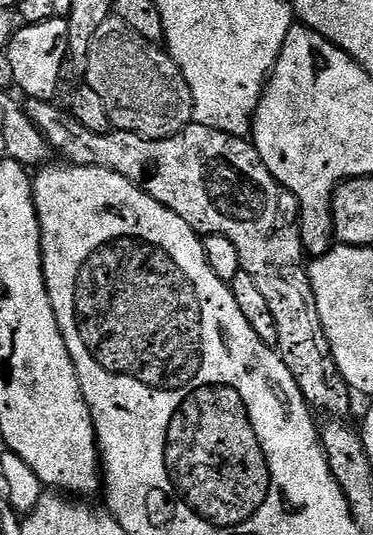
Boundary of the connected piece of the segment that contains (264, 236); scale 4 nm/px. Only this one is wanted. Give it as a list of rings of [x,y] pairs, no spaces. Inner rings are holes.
[[[31,98],[24,107],[28,117],[46,138],[47,144],[56,154],[63,154],[67,163],[108,168],[108,172],[124,176],[145,194],[152,196],[152,200],[176,212],[176,216],[187,222],[199,236],[223,234],[228,236],[228,240],[232,240],[232,244],[236,244],[242,270],[252,276],[252,281],[256,288],[260,288],[264,300],[268,300],[268,309],[276,319],[276,329],[280,335],[276,349],[288,372],[292,372],[292,380],[296,380],[300,392],[315,411],[323,410],[330,414],[326,416],[334,420],[345,419],[345,414],[350,410],[352,391],[344,376],[340,376],[340,368],[332,356],[328,336],[324,336],[324,324],[320,324],[320,312],[316,312],[316,296],[310,283],[308,255],[302,246],[298,197],[291,190],[284,189],[274,179],[272,172],[268,172],[264,160],[260,160],[260,152],[254,148],[253,141],[197,124],[185,126],[183,130],[167,138],[141,138],[138,134],[113,128],[108,133],[101,134],[84,128],[80,120],[71,116],[69,109],[62,107],[61,110],[54,105],[53,101],[41,102]]]

